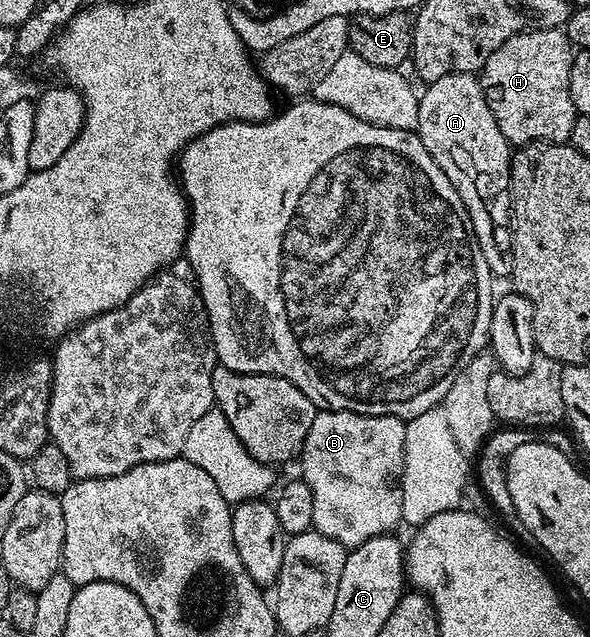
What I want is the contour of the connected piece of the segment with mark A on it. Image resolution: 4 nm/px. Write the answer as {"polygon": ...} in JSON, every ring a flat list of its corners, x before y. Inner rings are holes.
{"polygon":[[474,74,446,75,426,84,419,95,419,140,449,177,469,213,477,245,492,276,510,276,513,269,509,192,511,190,512,144,497,129,497,121,483,96,483,87]]}

